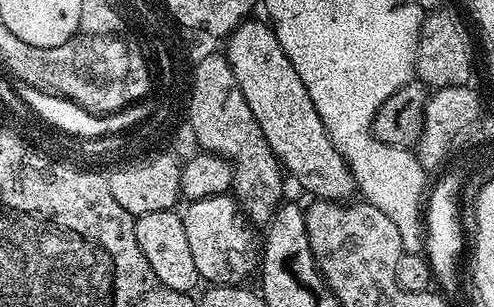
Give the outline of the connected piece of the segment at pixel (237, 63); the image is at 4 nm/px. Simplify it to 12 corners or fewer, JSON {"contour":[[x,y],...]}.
{"contour":[[267,22],[226,58],[281,168],[316,199],[356,182]]}

